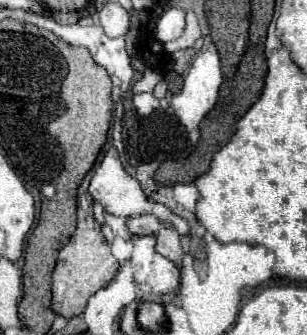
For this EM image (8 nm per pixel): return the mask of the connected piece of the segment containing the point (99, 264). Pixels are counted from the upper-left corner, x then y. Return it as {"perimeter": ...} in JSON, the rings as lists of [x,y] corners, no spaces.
{"perimeter":[[[91,174],[81,182],[79,190],[77,190],[77,230],[73,232],[71,240],[61,248],[59,258],[57,258],[57,266],[53,270],[53,300],[51,300],[51,310],[55,314],[61,314],[65,318],[73,318],[79,316],[85,310],[87,300],[103,286],[107,286],[115,272],[117,272],[117,260],[111,254],[111,246],[107,244],[107,240],[101,234],[101,226],[97,224],[97,220],[93,218],[93,202],[87,196],[87,186],[89,186]]]}

